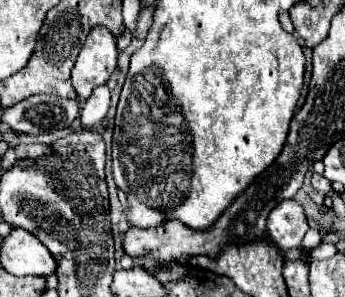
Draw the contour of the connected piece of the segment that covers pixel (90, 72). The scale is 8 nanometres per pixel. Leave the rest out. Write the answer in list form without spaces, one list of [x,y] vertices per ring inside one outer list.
[[[97,25],[89,31],[89,37],[81,47],[71,71],[73,89],[81,99],[87,99],[95,87],[109,81],[117,67],[117,53],[115,37],[109,33],[109,29]]]

